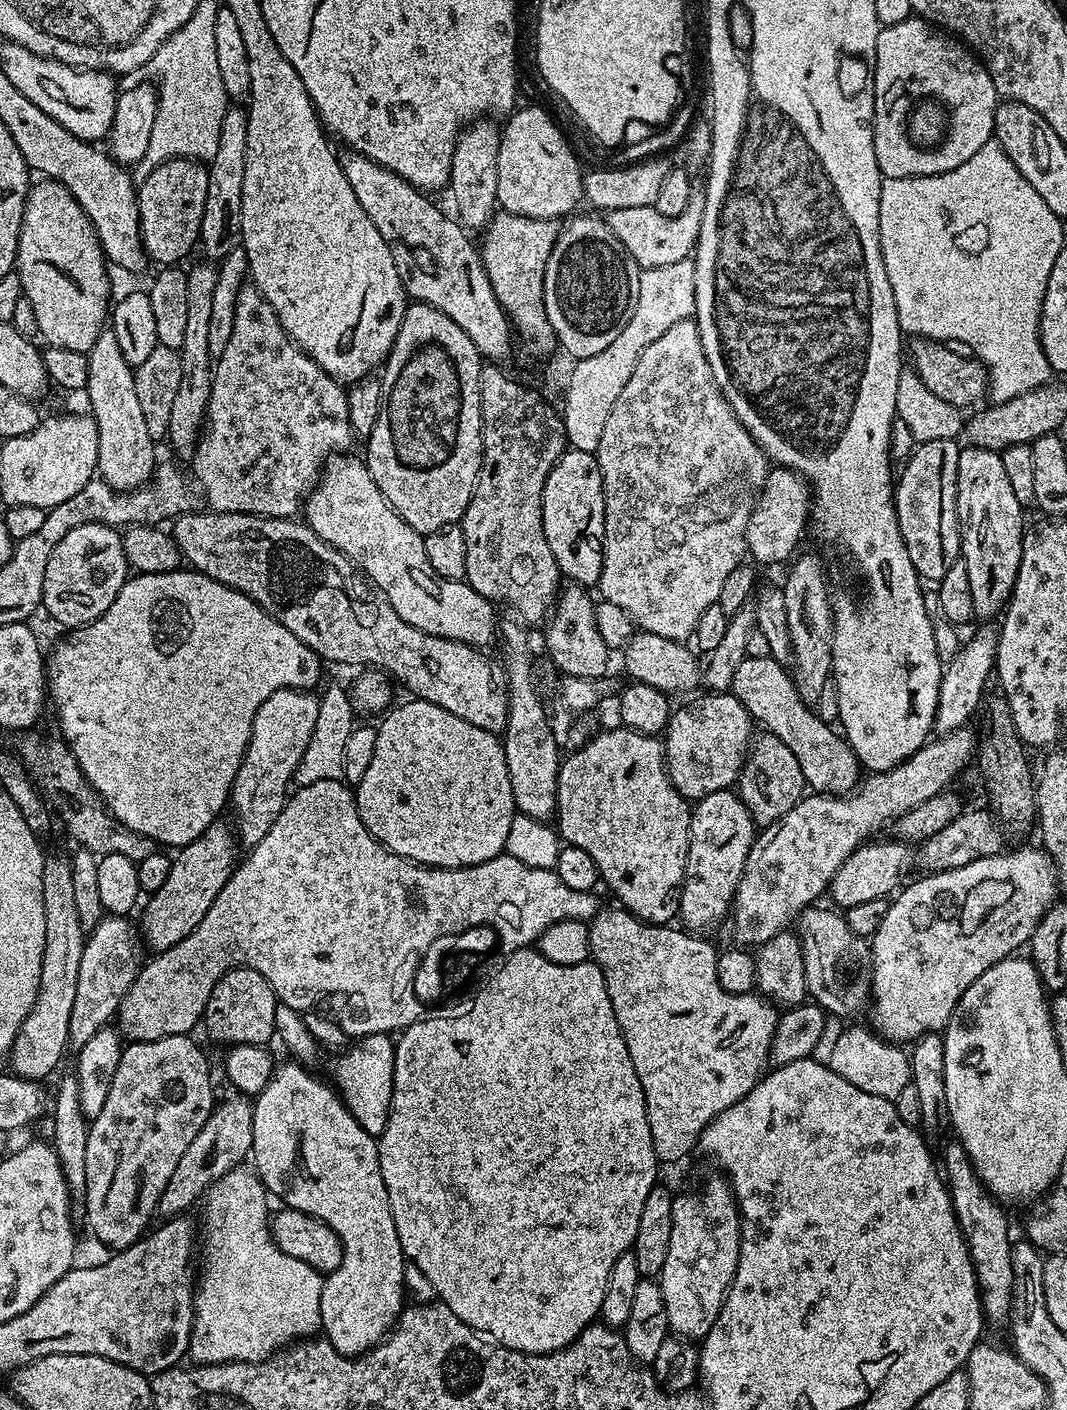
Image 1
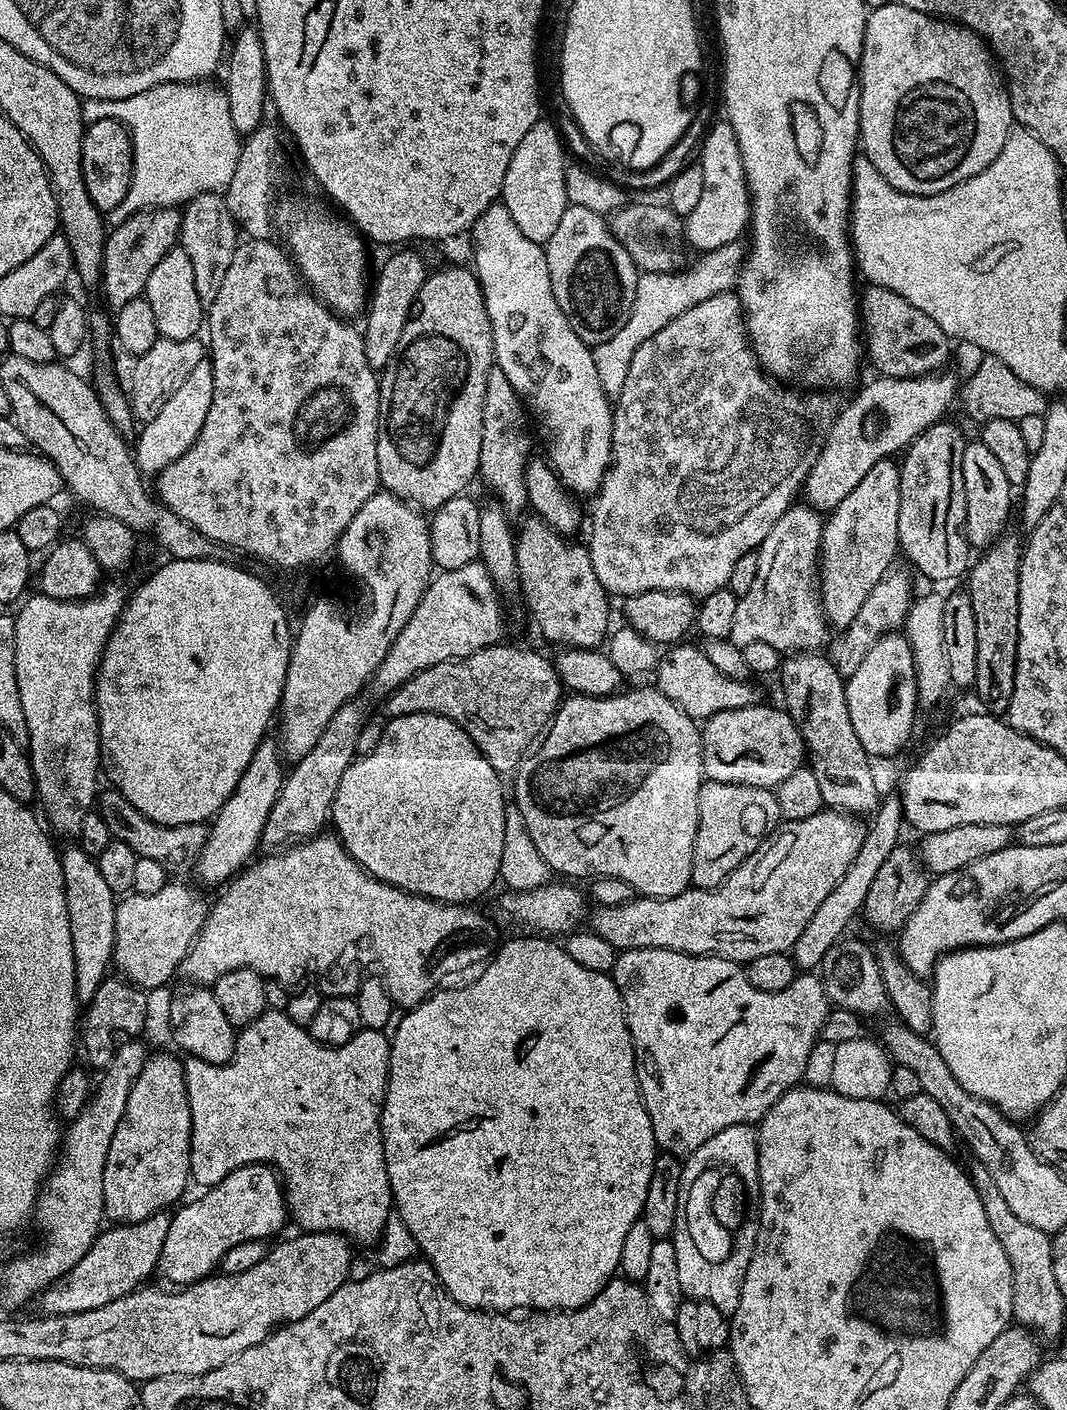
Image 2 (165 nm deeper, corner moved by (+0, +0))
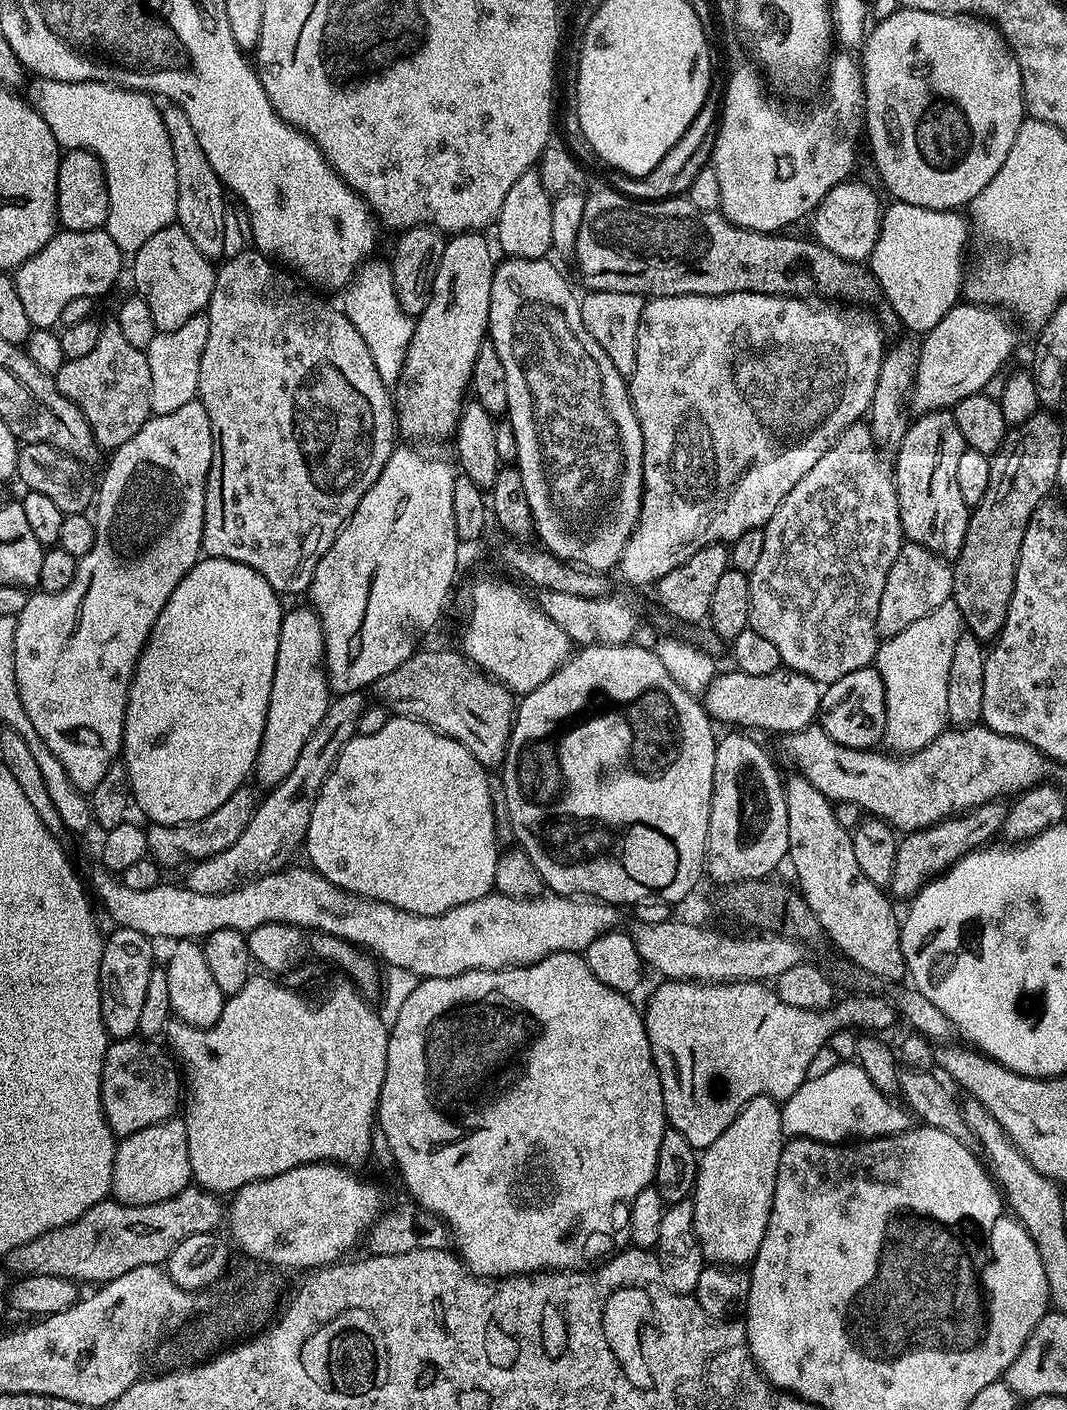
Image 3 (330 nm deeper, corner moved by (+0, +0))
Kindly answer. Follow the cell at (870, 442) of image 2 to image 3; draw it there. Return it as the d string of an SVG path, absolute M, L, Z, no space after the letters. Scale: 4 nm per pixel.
M971 302L955 304L946 318L942 318L934 330L926 333L924 345L919 345L920 357L910 401L911 411L923 414L951 410L962 398L985 391L990 380L1001 375L1000 367L1011 358L1016 348L1017 325L1011 322L996 306Z

